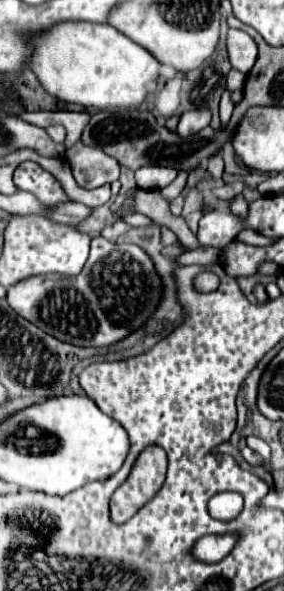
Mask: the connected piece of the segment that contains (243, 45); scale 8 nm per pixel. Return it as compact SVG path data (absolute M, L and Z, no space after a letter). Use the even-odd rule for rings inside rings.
M229 29L227 31L227 53L229 53L231 65L247 75L249 69L255 65L257 45L245 31Z

